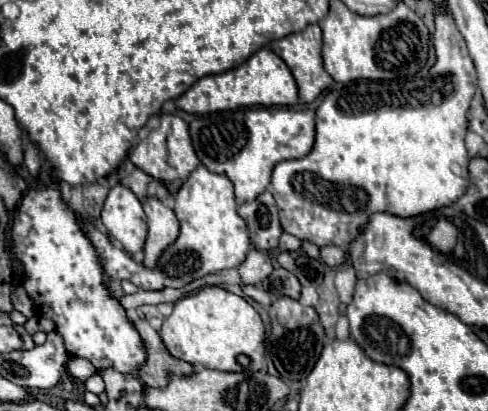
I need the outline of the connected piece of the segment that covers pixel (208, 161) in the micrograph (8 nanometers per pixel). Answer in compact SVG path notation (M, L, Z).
M242 108L216 112L190 122L190 138L202 166L226 176L236 188L236 202L256 200L270 184L272 168L282 160L302 158L314 144L314 112L290 108Z

